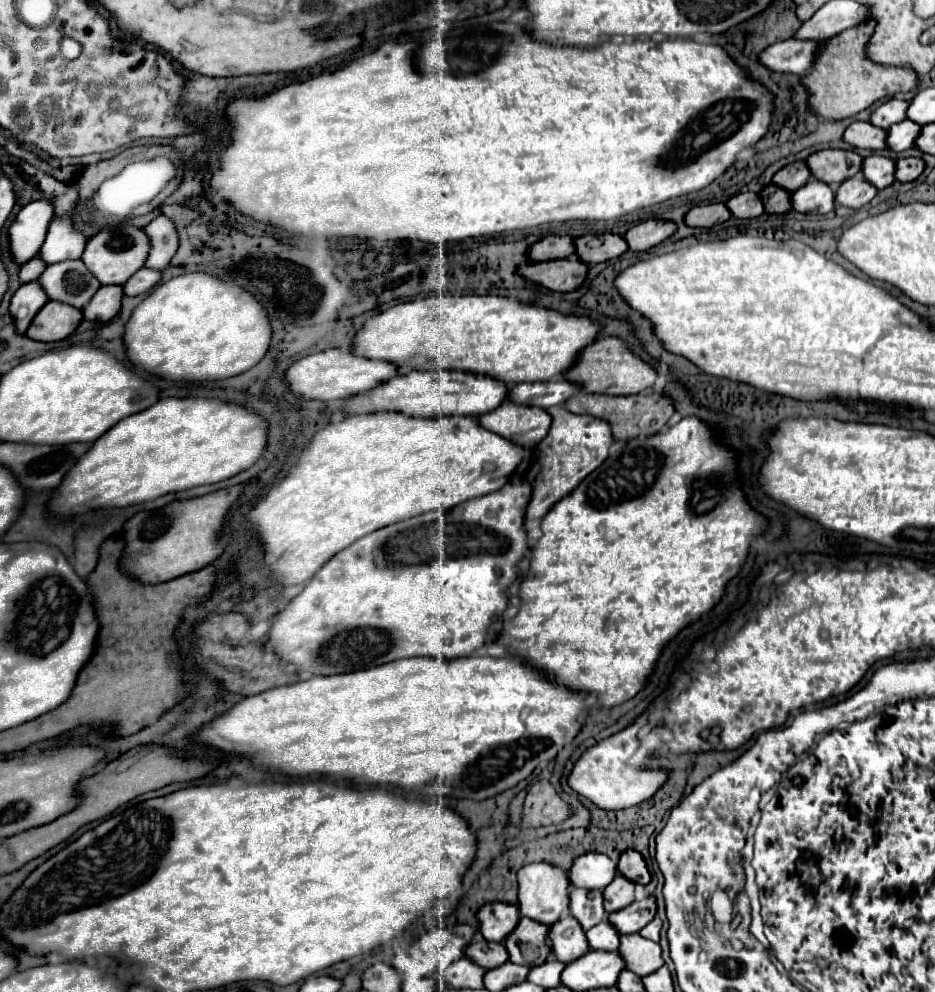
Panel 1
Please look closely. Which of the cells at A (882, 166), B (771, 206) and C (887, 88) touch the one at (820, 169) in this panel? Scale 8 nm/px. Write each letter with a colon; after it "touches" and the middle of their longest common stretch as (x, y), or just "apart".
A: touches (861, 166)
B: apart
C: apart

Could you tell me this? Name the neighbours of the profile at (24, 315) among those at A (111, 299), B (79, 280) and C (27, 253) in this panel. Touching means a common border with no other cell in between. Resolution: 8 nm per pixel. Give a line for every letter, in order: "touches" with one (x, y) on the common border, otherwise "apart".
A: apart
B: touches (42, 289)
C: apart

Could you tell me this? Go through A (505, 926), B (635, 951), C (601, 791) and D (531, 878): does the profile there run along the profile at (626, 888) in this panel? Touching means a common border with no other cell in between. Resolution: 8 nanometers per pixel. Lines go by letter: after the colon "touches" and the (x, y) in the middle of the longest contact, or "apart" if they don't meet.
A: apart
B: apart
C: apart
D: apart

